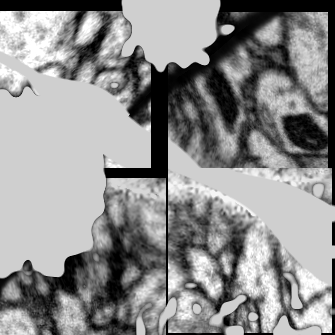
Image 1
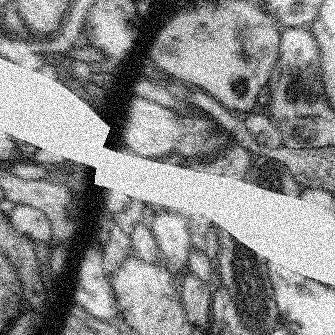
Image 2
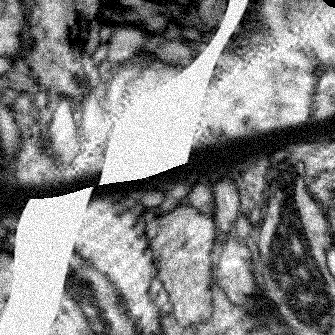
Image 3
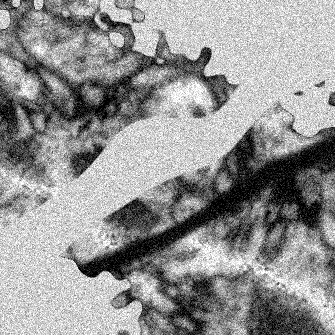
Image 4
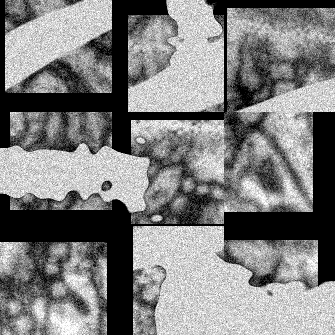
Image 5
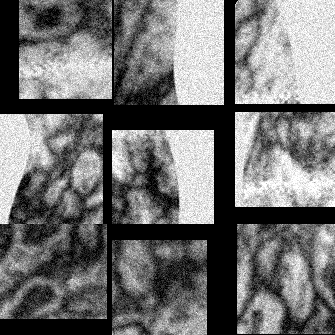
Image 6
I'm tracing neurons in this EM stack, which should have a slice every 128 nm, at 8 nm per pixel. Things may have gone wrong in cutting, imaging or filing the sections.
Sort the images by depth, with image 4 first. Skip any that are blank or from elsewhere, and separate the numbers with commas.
4, 3, 2, 5, 1, 6

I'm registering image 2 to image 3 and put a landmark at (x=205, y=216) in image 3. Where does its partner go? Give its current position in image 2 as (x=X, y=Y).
(x=160, y=271)

